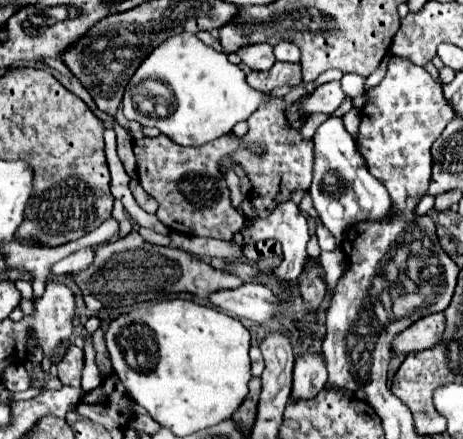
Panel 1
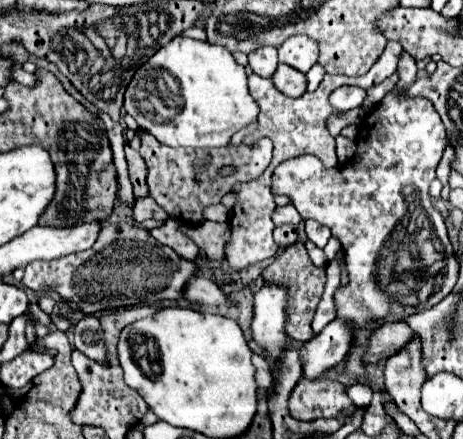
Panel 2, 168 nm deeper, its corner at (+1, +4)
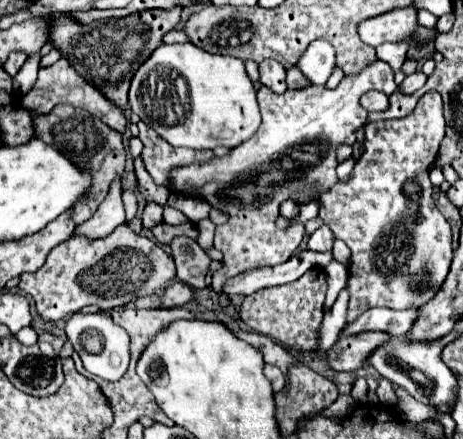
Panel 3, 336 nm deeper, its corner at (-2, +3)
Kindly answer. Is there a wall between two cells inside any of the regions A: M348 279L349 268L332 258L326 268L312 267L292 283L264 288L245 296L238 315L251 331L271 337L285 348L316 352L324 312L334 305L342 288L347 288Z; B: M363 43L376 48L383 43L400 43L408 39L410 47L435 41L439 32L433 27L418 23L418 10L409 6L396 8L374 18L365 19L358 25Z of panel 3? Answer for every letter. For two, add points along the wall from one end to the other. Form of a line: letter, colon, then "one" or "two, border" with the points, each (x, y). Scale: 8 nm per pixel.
A: two, border (324, 268), (327, 284), (324, 298), (325, 309)
B: one

